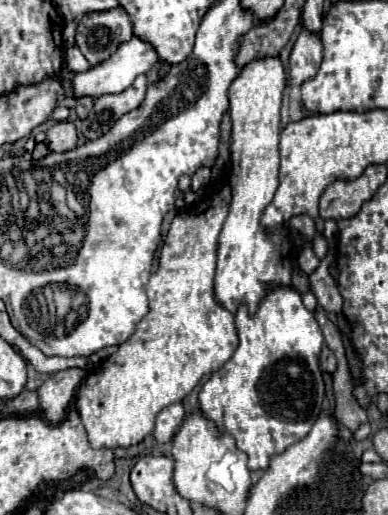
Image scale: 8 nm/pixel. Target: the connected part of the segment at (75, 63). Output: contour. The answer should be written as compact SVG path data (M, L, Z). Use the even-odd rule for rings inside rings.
M76 46L64 50L64 62L72 72L86 72L90 68L88 60L82 56L82 52Z

